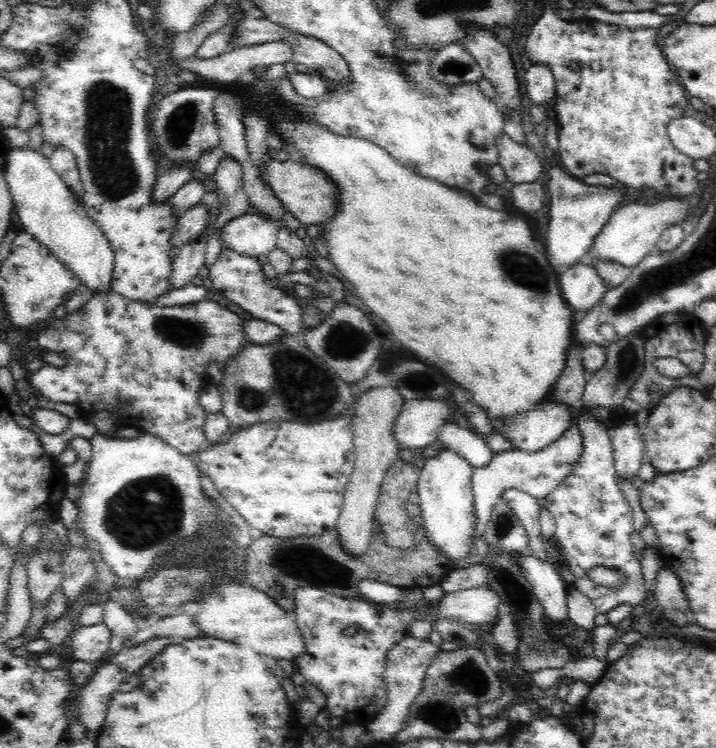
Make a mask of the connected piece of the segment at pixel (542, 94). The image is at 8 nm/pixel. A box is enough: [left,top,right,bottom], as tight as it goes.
[526,63,556,108]

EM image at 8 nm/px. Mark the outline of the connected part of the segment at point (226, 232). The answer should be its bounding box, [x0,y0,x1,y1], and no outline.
[220,211,279,258]

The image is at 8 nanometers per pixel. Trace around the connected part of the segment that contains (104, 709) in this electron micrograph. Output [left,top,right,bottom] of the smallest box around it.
[78,664,128,731]

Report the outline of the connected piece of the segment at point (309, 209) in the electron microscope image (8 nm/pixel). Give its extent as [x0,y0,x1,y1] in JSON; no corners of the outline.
[263,159,339,225]

